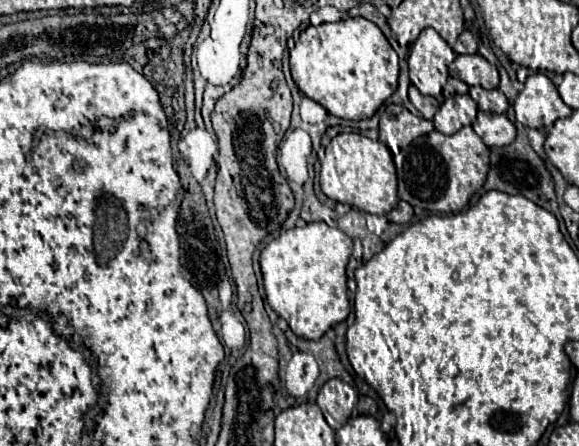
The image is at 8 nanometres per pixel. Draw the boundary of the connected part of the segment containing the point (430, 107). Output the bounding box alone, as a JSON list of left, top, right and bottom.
[409,85,439,119]

